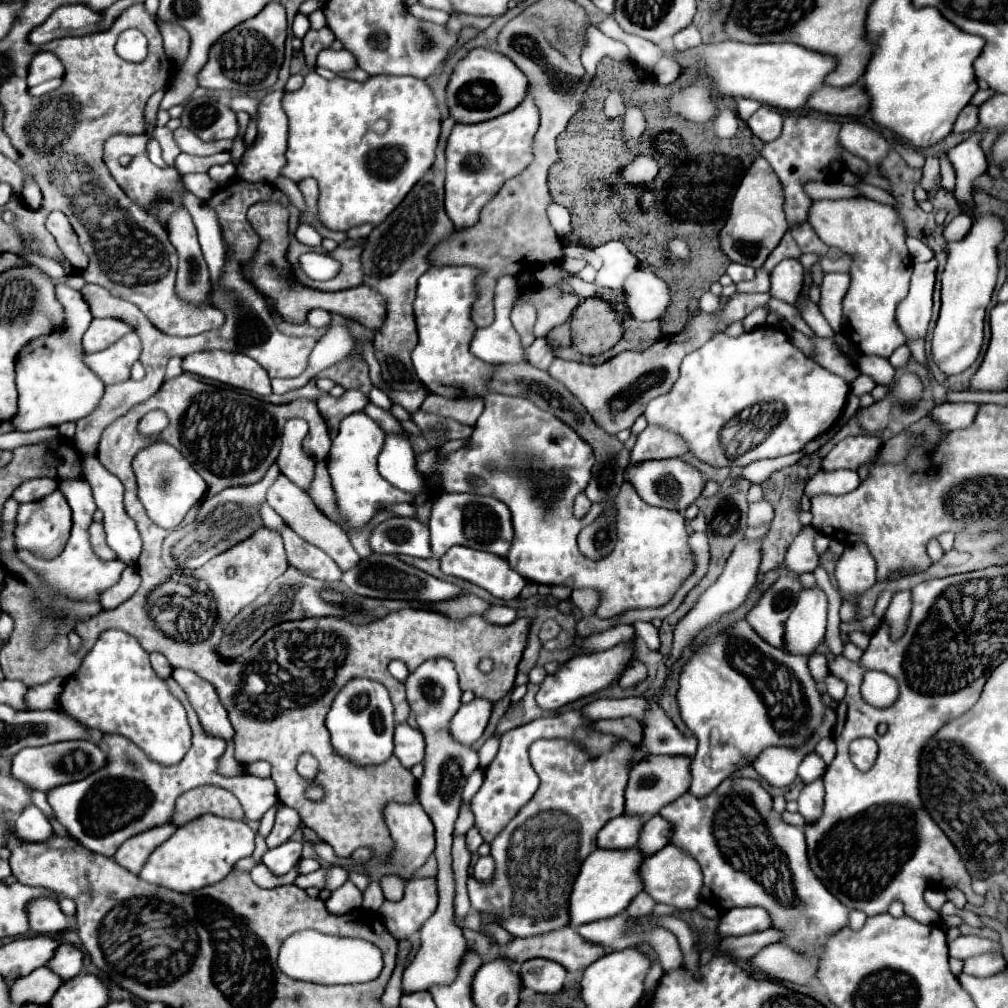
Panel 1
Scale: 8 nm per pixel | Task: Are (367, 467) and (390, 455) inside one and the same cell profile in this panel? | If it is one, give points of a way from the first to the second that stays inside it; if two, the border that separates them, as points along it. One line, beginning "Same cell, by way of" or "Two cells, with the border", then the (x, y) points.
Two cells, with the border (386, 434), (381, 453), (378, 457), (379, 474), (390, 485), (396, 486), (399, 490), (414, 494), (414, 502), (412, 504)

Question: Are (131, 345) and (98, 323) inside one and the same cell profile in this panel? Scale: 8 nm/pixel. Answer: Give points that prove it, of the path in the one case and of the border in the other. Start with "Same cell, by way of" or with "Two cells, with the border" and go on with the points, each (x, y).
Two cells, with the border (83, 352), (93, 353), (105, 350), (105, 348), (116, 344), (120, 337), (125, 337), (134, 331)

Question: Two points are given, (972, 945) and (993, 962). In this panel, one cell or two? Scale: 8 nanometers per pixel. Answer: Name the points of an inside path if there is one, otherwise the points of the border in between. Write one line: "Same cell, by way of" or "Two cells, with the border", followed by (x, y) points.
Two cells, with the border (963, 960), (965, 960), (965, 958), (977, 956), (977, 954), (982, 954), (985, 952), (1001, 953)

